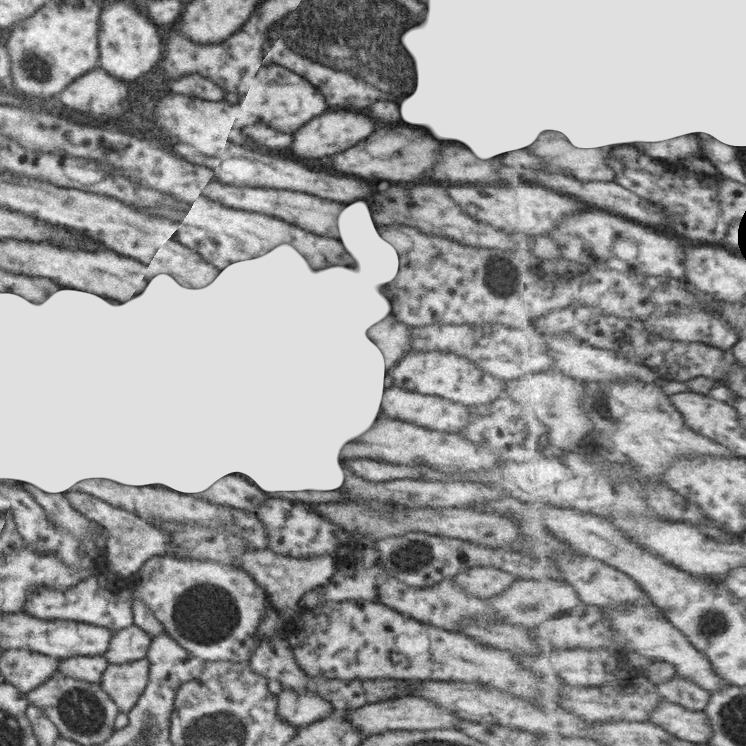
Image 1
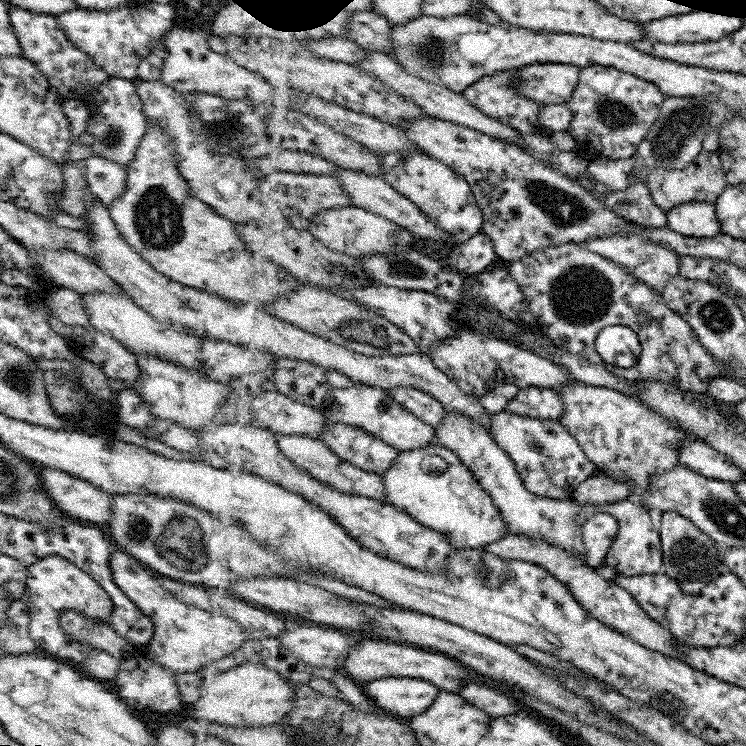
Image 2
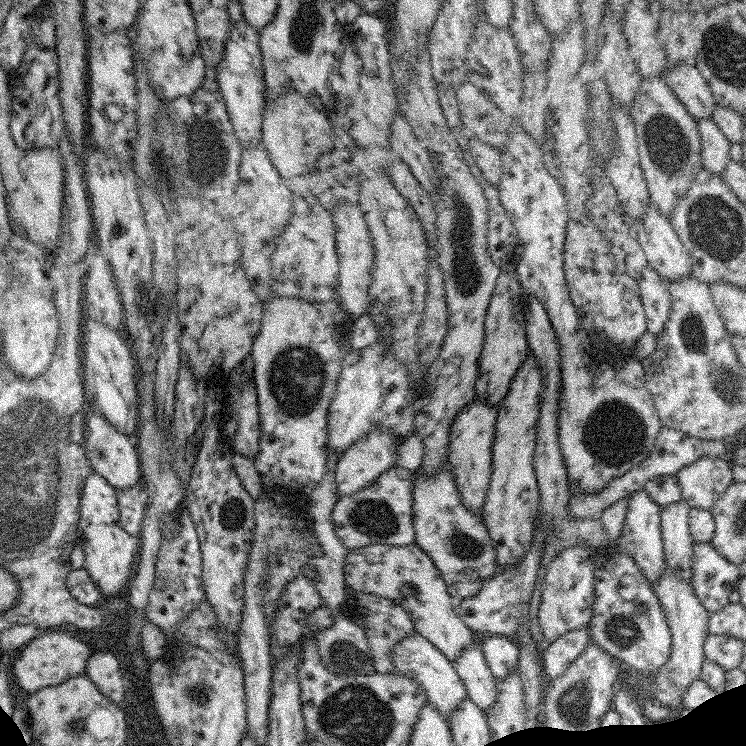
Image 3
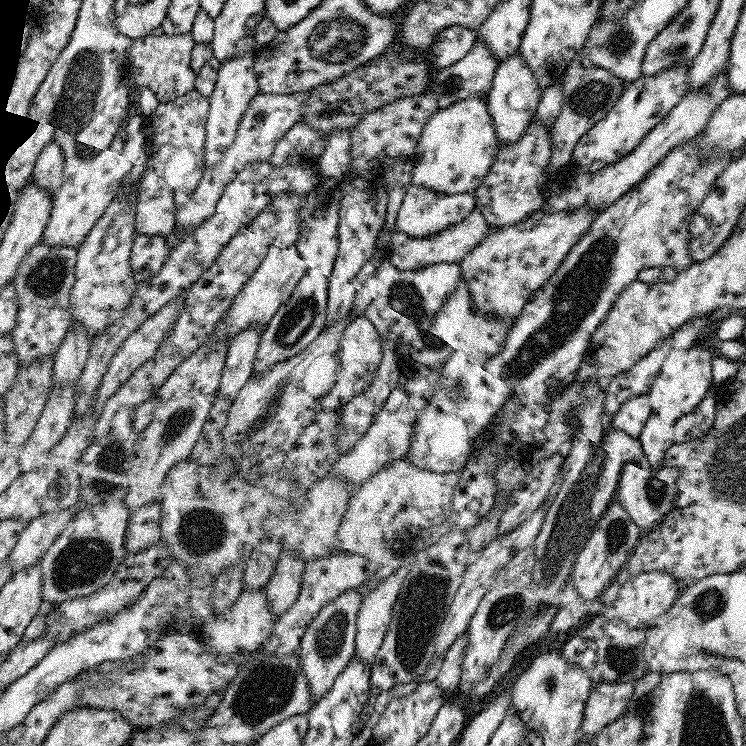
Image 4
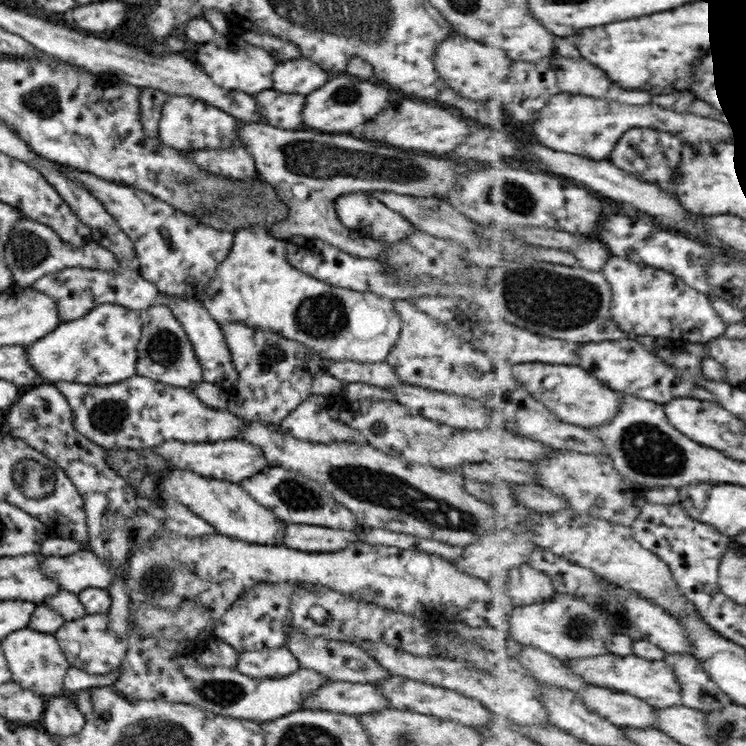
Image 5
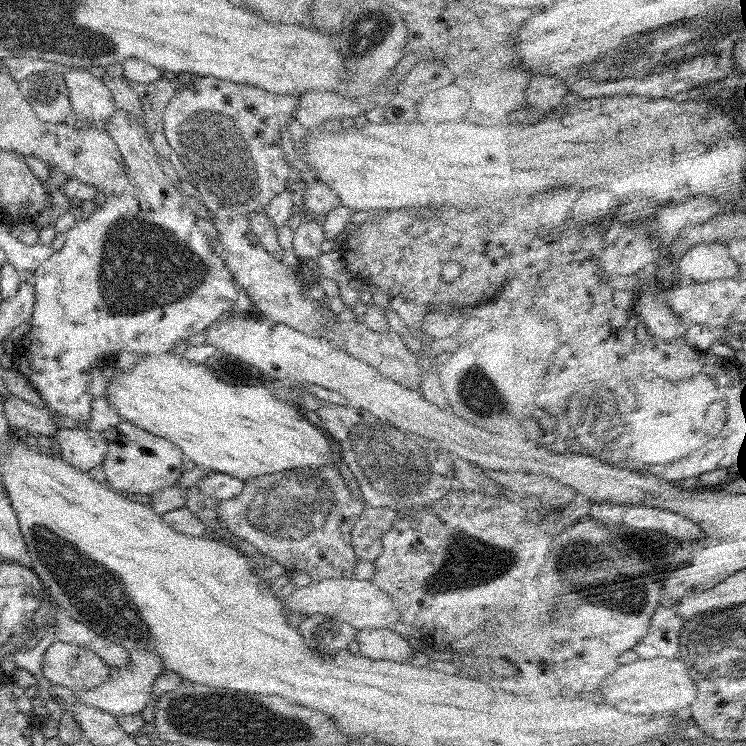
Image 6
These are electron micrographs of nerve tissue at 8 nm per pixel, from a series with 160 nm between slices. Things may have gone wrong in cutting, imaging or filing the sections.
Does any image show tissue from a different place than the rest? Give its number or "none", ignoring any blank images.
6

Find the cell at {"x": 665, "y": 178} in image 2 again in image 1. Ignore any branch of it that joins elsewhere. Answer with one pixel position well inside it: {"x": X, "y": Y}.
{"x": 124, "y": 684}

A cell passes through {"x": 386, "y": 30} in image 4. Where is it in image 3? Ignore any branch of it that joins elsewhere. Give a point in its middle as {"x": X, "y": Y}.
{"x": 567, "y": 606}

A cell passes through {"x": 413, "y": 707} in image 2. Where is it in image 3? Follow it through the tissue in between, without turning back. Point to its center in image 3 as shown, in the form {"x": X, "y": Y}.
{"x": 113, "y": 456}

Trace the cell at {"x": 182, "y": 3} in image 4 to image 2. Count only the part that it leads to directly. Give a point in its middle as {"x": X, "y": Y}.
{"x": 745, "y": 157}

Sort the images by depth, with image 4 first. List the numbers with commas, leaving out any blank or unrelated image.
4, 5, 3, 1, 2

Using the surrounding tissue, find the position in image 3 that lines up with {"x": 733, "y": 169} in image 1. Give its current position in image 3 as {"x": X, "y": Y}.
{"x": 6, "y": 35}

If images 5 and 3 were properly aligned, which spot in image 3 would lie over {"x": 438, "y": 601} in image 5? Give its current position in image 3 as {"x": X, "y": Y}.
{"x": 530, "y": 167}

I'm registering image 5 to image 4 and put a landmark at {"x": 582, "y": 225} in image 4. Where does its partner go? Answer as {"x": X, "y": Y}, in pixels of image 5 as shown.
{"x": 133, "y": 201}

